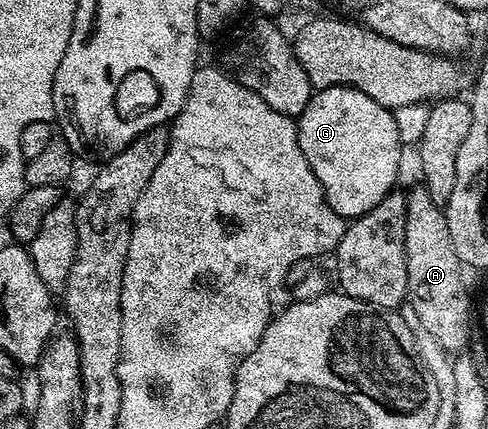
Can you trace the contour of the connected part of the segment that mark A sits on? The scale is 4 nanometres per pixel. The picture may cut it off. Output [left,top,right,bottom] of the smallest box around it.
[405,187,469,355]

